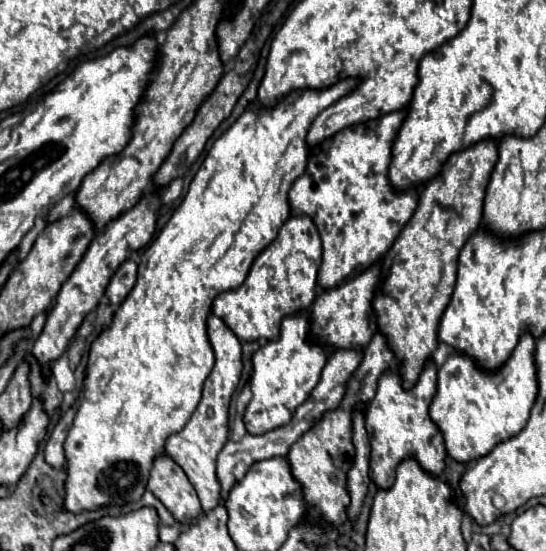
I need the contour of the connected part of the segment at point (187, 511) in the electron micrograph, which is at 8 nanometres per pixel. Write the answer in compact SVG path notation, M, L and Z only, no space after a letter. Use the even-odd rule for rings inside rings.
M165 453L153 461L147 489L161 499L179 523L191 523L203 513L185 471Z

